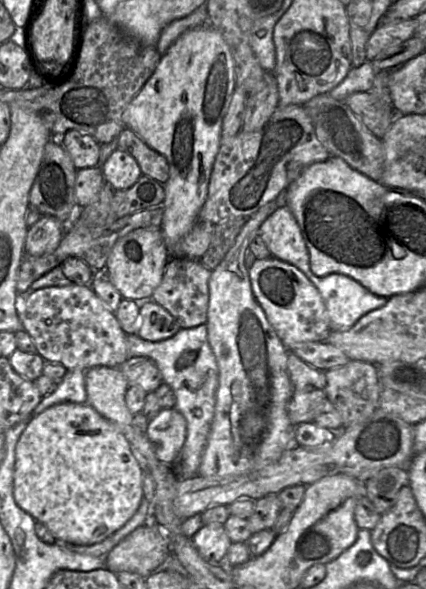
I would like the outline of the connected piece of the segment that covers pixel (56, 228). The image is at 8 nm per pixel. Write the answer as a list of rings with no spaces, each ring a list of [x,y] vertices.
[[[42,215],[28,228],[25,240],[25,255],[40,257],[52,253],[66,233],[67,224],[56,217]]]

